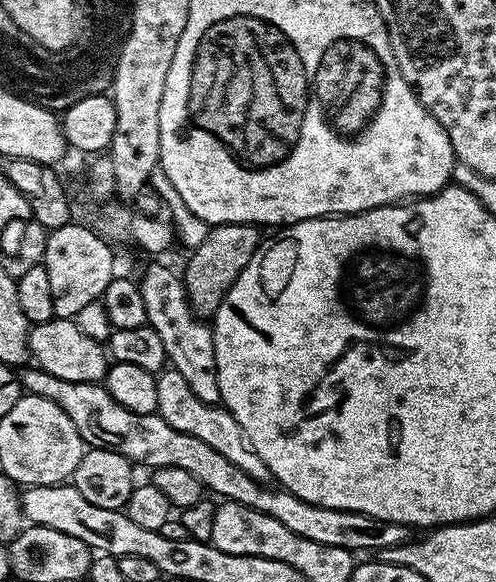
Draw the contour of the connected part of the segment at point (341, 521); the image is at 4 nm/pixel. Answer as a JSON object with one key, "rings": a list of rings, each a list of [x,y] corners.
{"rings":[[[27,368],[22,371],[21,386],[26,393],[53,400],[53,404],[57,404],[57,408],[61,408],[61,412],[65,412],[65,416],[73,420],[73,428],[77,428],[88,447],[119,453],[132,464],[140,462],[146,468],[185,468],[185,472],[196,478],[204,491],[211,493],[212,490],[216,499],[245,504],[245,508],[265,512],[273,516],[273,520],[281,520],[281,524],[285,524],[289,532],[305,536],[305,540],[317,540],[317,544],[329,544],[333,548],[345,548],[352,552],[378,552],[408,541],[408,527],[401,524],[377,520],[361,512],[314,506],[293,496],[293,492],[253,480],[253,476],[249,476],[242,468],[237,468],[233,460],[221,456],[221,452],[209,448],[209,444],[197,440],[197,436],[189,436],[189,432],[177,432],[177,428],[173,428],[173,424],[166,422],[157,412],[138,414],[129,412],[129,408],[121,408],[121,404],[117,404],[117,400],[109,396],[106,385],[98,382],[57,380],[57,376],[49,376],[49,372]]]}

